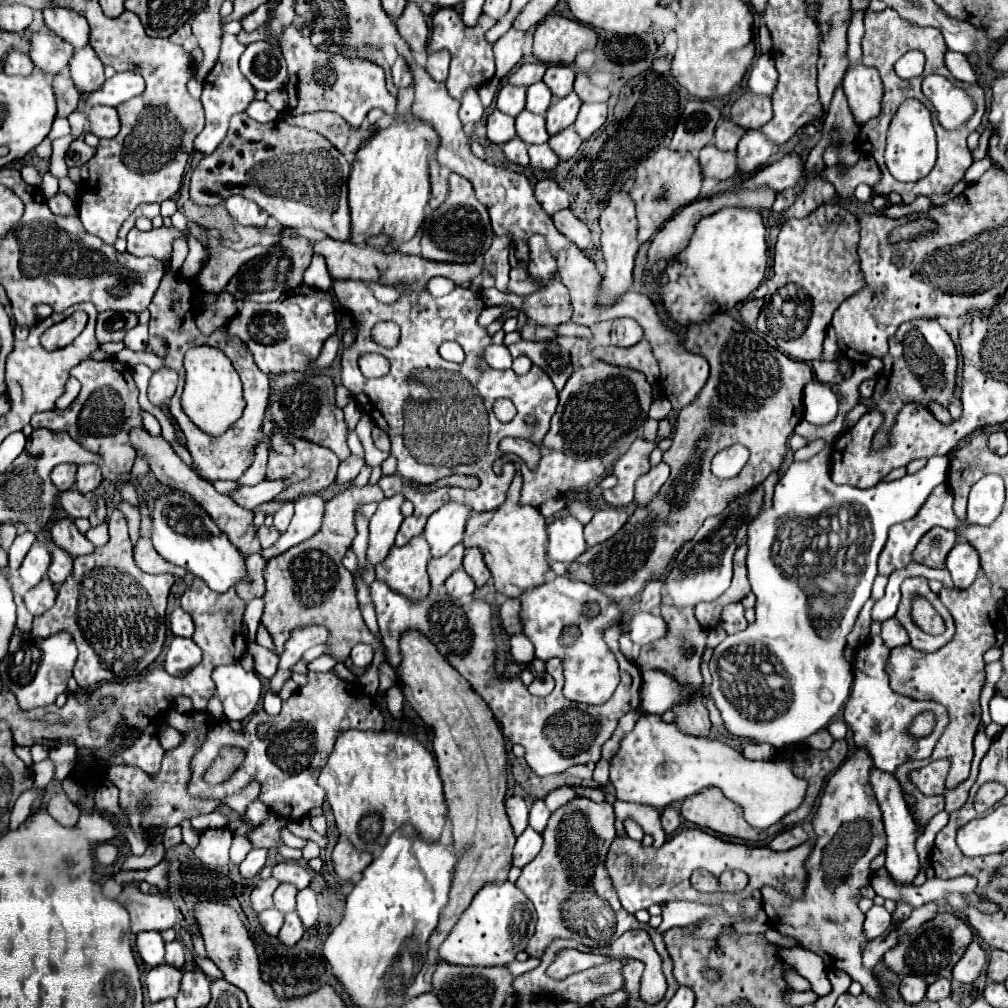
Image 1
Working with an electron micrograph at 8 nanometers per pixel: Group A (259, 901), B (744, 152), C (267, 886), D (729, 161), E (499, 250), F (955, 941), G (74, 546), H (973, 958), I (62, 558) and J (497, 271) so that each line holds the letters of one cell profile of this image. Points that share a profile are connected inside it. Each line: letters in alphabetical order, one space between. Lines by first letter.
A C
B
D
E J
F
G
H
I

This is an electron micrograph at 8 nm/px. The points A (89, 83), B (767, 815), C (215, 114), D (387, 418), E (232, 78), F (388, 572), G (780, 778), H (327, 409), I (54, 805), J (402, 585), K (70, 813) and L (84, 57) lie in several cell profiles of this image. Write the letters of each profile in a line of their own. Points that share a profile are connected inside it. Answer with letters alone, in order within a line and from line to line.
A L
B G
C E
D
F J
H
I K

